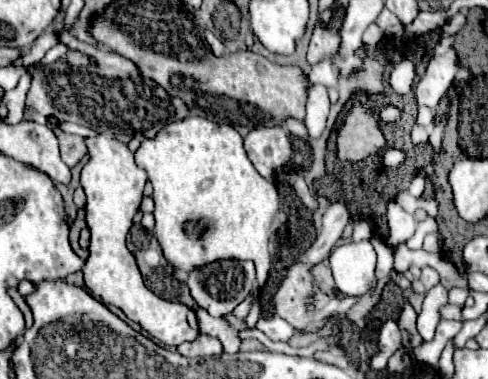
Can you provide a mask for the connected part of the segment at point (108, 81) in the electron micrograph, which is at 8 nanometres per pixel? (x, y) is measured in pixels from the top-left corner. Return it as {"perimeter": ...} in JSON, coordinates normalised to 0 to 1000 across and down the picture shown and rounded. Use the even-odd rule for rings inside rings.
{"perimeter":[[[127,84],[127,111],[139,116],[143,132],[168,132],[201,158],[201,174],[127,174],[127,158],[94,174],[94,179],[61,179],[66,227],[53,264],[53,290],[78,296],[86,306],[111,301],[135,322],[156,322],[180,332],[197,348],[234,354],[246,375],[262,380],[266,364],[287,343],[295,364],[316,364],[340,327],[373,317],[385,306],[385,280],[373,264],[352,259],[344,243],[336,253],[332,227],[324,227],[311,206],[287,195],[283,174],[250,153],[238,137],[201,132],[189,116],[172,116]]]}

